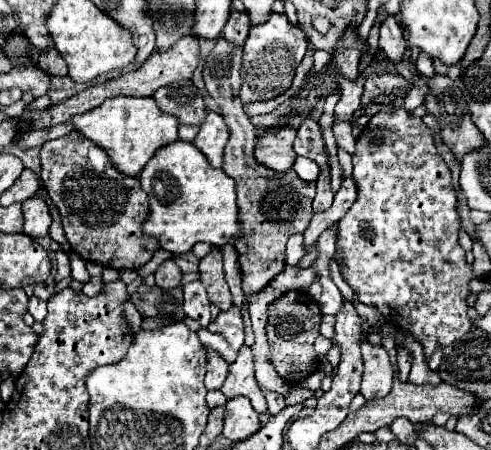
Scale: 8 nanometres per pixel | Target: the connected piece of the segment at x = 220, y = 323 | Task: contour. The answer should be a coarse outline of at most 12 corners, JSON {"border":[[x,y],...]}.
{"border":[[239,307],[219,313],[209,325],[239,351],[245,341]]}

